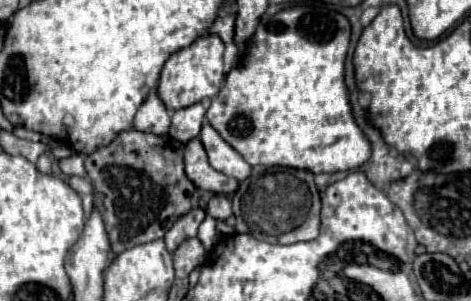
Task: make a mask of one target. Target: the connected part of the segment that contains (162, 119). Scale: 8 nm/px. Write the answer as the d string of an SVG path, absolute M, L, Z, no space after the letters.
M151 92L147 100L139 106L135 120L133 120L133 128L147 132L147 134L165 136L169 132L169 126L171 126L171 114L165 110L157 94Z

